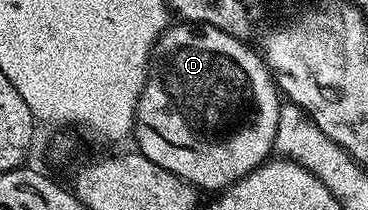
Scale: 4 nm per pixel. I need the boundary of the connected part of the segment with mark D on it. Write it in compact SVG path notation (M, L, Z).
M179 22L179 25L168 27L163 33L157 45L157 51L153 56L154 71L150 73L149 83L143 88L143 94L139 99L139 109L136 112L137 125L133 133L133 140L136 140L137 150L149 162L157 162L161 170L169 170L169 174L177 174L187 184L196 189L208 188L211 194L218 193L224 188L236 184L241 178L259 168L272 155L275 147L275 135L277 134L277 118L281 107L281 93L275 87L275 79L271 77L271 69L267 67L267 61L263 59L258 51L255 52L249 45L238 36L230 36L225 30L217 30L208 24L196 24Z

